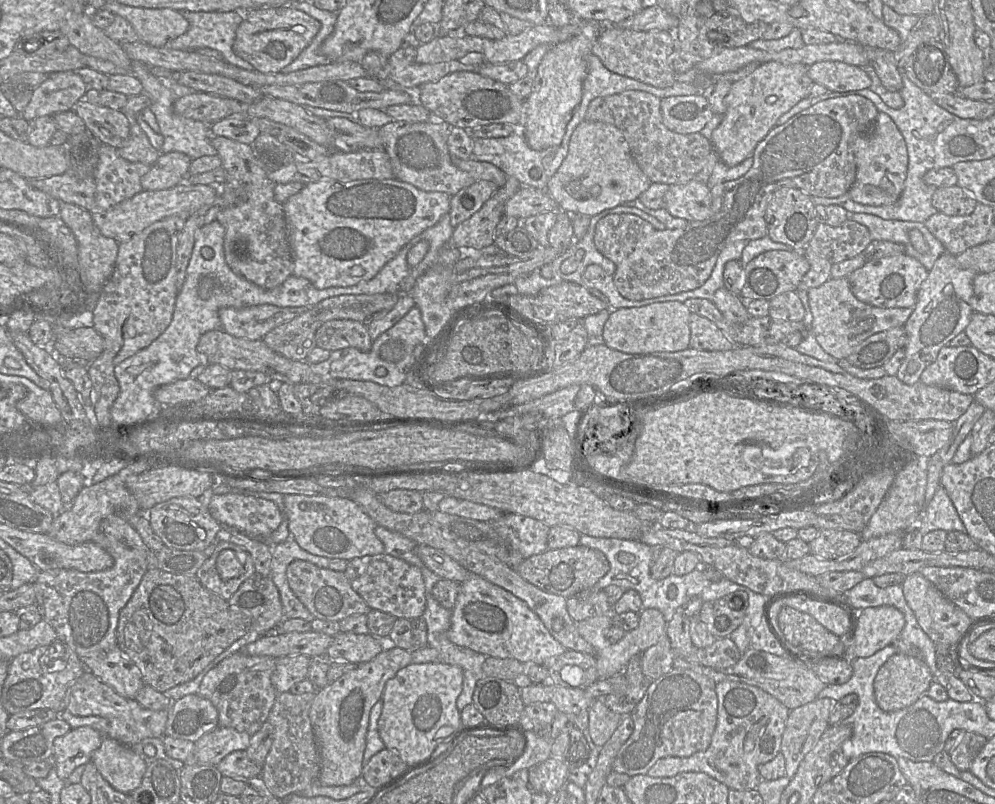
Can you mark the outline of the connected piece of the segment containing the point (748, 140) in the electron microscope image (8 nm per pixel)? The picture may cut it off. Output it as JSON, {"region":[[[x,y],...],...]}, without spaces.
{"region":[[[770,61],[760,64],[747,76],[731,83],[725,97],[723,120],[711,136],[711,144],[725,165],[734,167],[753,156],[756,146],[777,126],[780,116],[808,97],[813,84],[807,73],[808,67]]]}

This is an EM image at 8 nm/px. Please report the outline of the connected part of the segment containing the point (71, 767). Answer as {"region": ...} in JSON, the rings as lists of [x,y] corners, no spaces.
{"region":[[[90,726],[72,728],[65,735],[57,737],[53,744],[53,767],[60,779],[66,780],[80,765],[92,760],[95,751],[100,747],[104,735]]]}

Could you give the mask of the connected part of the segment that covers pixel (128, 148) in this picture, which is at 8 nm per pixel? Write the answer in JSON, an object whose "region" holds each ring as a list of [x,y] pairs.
{"region":[[[135,119],[131,120],[130,136],[125,146],[117,149],[118,154],[130,162],[153,165],[161,154],[149,141]]]}

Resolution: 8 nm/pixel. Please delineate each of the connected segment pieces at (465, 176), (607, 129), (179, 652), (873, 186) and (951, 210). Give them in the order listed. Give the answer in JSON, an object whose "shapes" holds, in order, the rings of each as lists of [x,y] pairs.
{"shapes":[[[[395,121],[380,127],[381,148],[389,156],[395,177],[424,191],[438,191],[454,196],[459,190],[470,186],[476,180],[467,172],[457,168],[447,145],[451,125],[444,121],[426,122]]],[[[583,120],[572,133],[567,156],[549,180],[546,191],[561,210],[594,216],[638,199],[651,183],[633,158],[628,142],[618,128],[604,122]]],[[[149,568],[122,608],[117,645],[139,669],[146,685],[165,691],[195,678],[233,642],[251,633],[251,620],[207,590],[196,576]]],[[[879,112],[872,129],[855,138],[852,151],[856,162],[856,178],[848,191],[850,198],[870,206],[894,204],[904,189],[908,153],[904,137],[891,117]]],[[[959,185],[938,187],[932,195],[932,205],[949,216],[971,214],[977,206],[976,199]]]]}

